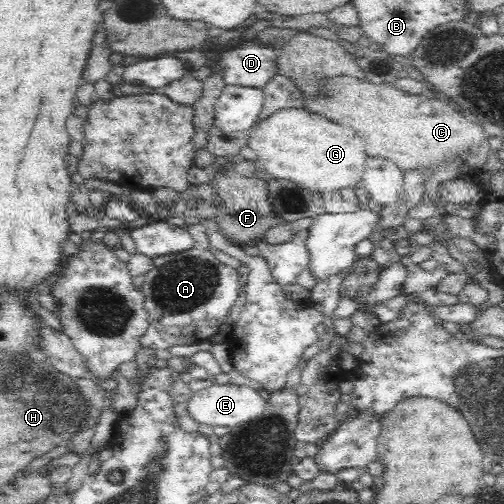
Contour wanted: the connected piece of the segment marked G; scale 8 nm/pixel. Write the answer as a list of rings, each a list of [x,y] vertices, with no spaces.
[[[284,109],[268,118],[260,120],[249,130],[247,145],[250,145],[257,156],[257,168],[272,174],[275,179],[288,180],[310,189],[318,195],[319,192],[340,192],[338,188],[354,188],[363,182],[366,154],[364,141],[354,130],[342,128],[332,120],[308,114],[304,109]]]

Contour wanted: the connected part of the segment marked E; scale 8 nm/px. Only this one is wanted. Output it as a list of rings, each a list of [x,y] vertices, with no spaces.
[[[214,383],[212,386],[201,389],[197,392],[191,392],[186,398],[186,414],[188,418],[198,424],[198,426],[242,426],[246,421],[257,417],[266,406],[266,402],[261,398],[258,392],[247,386],[236,386],[228,383]]]

